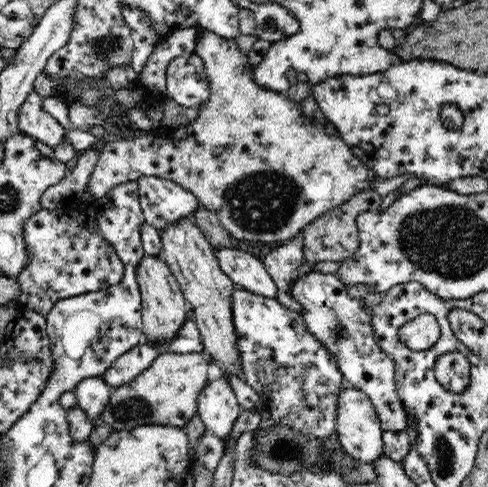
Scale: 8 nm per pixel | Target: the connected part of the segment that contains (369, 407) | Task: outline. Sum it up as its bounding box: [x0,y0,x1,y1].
[336,385,385,464]

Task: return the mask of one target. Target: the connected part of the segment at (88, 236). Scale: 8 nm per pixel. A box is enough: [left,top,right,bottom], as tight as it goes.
[18,201,125,318]

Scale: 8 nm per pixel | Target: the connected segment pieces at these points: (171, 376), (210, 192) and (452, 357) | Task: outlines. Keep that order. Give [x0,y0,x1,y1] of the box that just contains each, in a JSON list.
[[101,352,208,431],[86,29,379,243],[434,352,470,392]]

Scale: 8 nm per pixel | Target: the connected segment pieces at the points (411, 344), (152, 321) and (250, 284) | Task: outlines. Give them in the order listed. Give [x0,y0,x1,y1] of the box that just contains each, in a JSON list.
[[398,313,440,351],[137,254,188,347],[213,249,278,299]]

